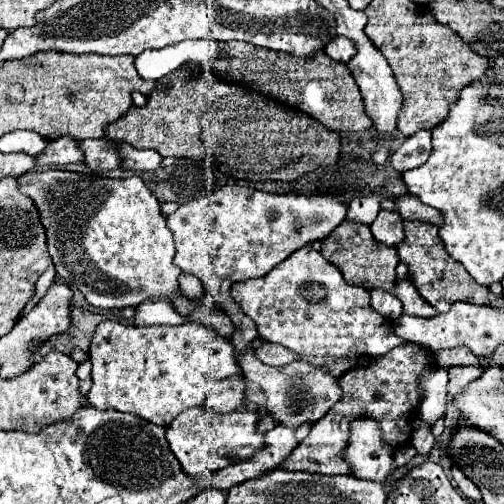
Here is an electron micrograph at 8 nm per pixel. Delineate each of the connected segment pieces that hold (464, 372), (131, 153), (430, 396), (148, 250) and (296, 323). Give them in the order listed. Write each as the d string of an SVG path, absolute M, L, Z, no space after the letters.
M451 366L449 368L449 396L461 394L469 382L477 380L481 376L481 370L475 366Z
M117 142L117 146L123 158L123 170L157 170L161 166L163 158L155 150L135 150L133 146L121 142Z
M437 368L429 374L425 374L419 382L419 386L425 390L425 396L419 404L419 418L423 424L433 428L433 424L445 414L447 410L447 370Z
M31 170L31 172L21 174L17 178L17 182L19 182L19 190L25 196L33 198L33 202L39 210L41 224L45 226L45 232L47 232L47 250L49 250L49 256L53 258L57 274L73 290L79 290L91 306L97 306L97 308L127 308L127 306L133 306L133 308L137 308L145 300L157 300L157 298L165 298L165 296L173 300L173 292L177 292L177 276L181 274L181 270L177 270L177 266L173 264L175 246L173 246L171 230L165 224L165 218L159 210L157 198L151 194L151 190L143 184L143 180L139 176L131 176L127 180L123 180L123 178L113 180L113 178L105 178L105 176L99 176L99 174L77 174L77 172L67 172L67 170Z
M303 246L301 250L293 252L287 260L283 260L277 268L273 268L263 278L233 284L231 298L257 324L259 336L265 342L281 344L281 346L297 352L303 360L329 370L329 374L333 374L335 378L343 376L351 368L351 364L339 364L349 356L349 352L359 352L359 354L377 358L377 356L383 356L385 352L389 352L391 348L405 344L405 340L401 340L393 334L391 322L385 320L383 316L379 316L371 308L369 290L347 284L343 280L343 274L333 264L329 264L321 256L321 252L315 250L313 246Z

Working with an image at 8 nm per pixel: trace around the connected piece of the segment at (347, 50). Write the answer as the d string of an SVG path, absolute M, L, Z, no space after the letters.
M337 36L335 40L331 40L331 42L325 46L325 54L327 54L329 58L333 58L335 62L347 64L347 62L353 58L353 54L355 54L355 46L353 46L353 42L349 42L349 38Z

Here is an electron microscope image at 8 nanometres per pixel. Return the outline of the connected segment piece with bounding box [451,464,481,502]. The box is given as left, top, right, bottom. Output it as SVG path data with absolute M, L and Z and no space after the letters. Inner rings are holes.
M453 464L453 468L451 468L451 472L453 472L453 480L457 482L457 486L459 486L459 490L469 498L469 500L479 500L481 498L481 492L479 492L479 488Z

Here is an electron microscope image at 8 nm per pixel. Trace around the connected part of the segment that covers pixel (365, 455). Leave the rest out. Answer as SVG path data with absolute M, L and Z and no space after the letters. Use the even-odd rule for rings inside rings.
M361 418L351 424L351 440L345 448L345 460L349 462L353 476L385 484L391 472L395 472L393 450L381 440L375 420Z

